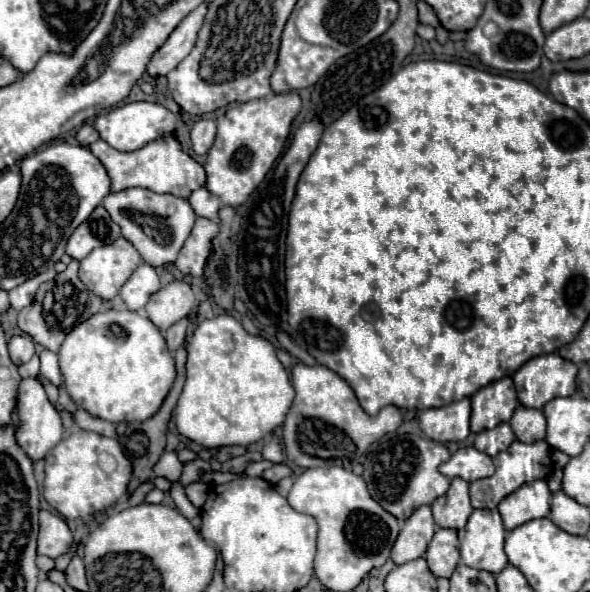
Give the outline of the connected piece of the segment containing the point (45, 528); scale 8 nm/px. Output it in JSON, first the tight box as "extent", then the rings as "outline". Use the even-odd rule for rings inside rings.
{"extent":[38,510,74,558],"outline":[[[40,510],[40,534],[38,534],[38,554],[58,558],[62,556],[70,544],[74,542],[74,536],[68,528],[68,524],[50,510]]]}

